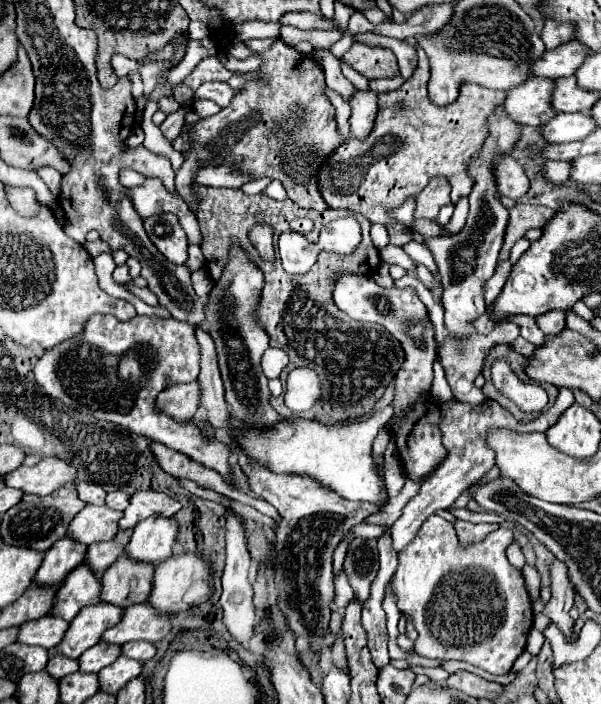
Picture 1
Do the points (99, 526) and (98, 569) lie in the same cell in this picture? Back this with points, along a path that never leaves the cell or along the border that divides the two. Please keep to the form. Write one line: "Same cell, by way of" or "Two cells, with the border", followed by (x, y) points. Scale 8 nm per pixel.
Two cells, with the border (87, 547), (90, 544), (106, 543), (108, 540), (112, 540), (119, 530)

